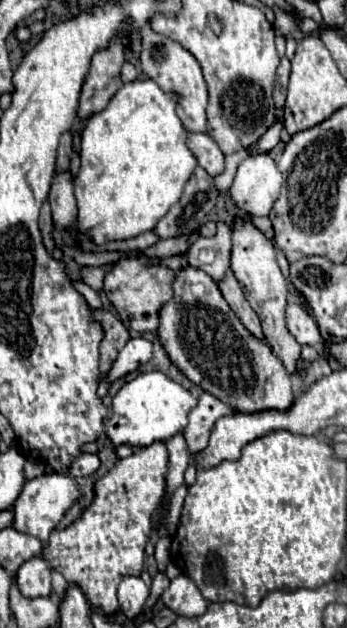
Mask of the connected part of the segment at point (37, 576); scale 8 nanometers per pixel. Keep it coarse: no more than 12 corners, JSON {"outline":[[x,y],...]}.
{"outline":[[36,555],[16,571],[24,597],[50,597],[52,577]]}

